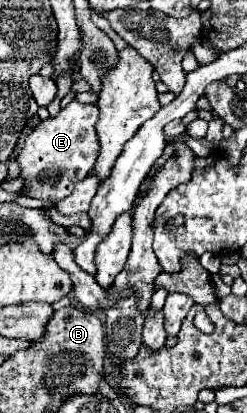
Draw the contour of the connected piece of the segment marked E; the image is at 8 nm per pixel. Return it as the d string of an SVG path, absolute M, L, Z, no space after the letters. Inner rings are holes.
M68 71L58 77L58 92L55 100L47 106L50 117L40 125L34 127L34 131L26 137L24 147L20 155L16 157L22 167L22 179L26 181L24 191L28 197L34 199L52 199L62 201L68 197L78 181L82 181L90 169L94 167L94 161L98 157L100 141L96 135L96 121L98 121L98 107L96 105L82 105L76 99L70 101L61 111L60 101L70 93L70 87L74 83L74 73ZM60 112L60 115L58 115Z

